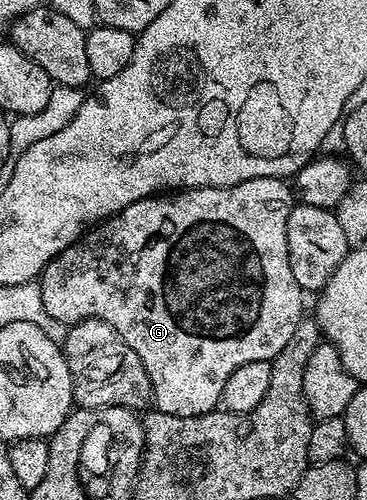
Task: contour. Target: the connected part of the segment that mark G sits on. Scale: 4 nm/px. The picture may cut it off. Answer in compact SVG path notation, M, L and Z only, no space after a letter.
M260 177L259 179L247 179L243 183L228 185L222 189L183 189L170 192L168 195L145 197L142 201L131 203L126 209L120 209L117 213L113 214L113 216L106 217L104 221L82 233L80 239L77 240L75 244L68 245L68 247L43 270L39 278L39 284L41 286L41 294L43 295L43 307L47 311L47 315L53 316L54 319L64 321L66 326L75 325L78 321L85 321L88 317L106 321L108 325L121 336L123 343L127 343L127 347L131 347L131 351L135 351L135 355L139 355L139 359L151 379L151 387L153 388L152 404L155 406L156 412L166 413L167 415L183 415L184 417L198 417L204 413L214 412L214 410L221 405L221 392L223 391L223 386L227 384L227 379L231 379L231 371L235 371L235 367L243 367L243 363L255 363L256 361L272 362L273 358L279 355L279 351L283 351L283 346L287 344L287 339L291 339L291 335L295 335L295 327L303 320L303 313L301 313L303 290L299 287L299 283L295 283L295 275L291 275L291 263L289 262L289 252L287 251L287 215L292 211L295 204L295 193L290 186L288 189L285 185L288 184L280 177Z

